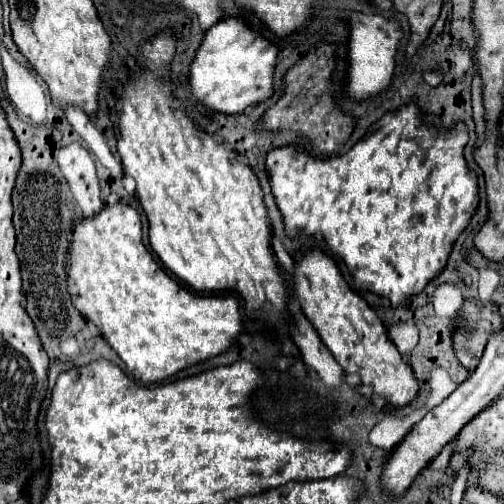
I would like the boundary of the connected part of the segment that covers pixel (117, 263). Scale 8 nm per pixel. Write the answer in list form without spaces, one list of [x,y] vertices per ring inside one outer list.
[[[105,204],[101,214],[83,220],[75,226],[69,250],[69,294],[81,314],[95,322],[109,346],[121,356],[133,376],[145,384],[161,382],[193,364],[215,358],[231,348],[237,340],[243,320],[239,316],[239,300],[229,296],[197,296],[185,286],[179,286],[153,260],[143,244],[143,226],[139,214],[129,204]]]

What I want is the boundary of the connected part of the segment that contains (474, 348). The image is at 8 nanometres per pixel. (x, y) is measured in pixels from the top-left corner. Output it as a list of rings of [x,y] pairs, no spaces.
[[[467,298],[453,320],[451,340],[457,360],[471,372],[483,356],[489,336],[503,326],[495,304],[483,304],[479,298]]]

